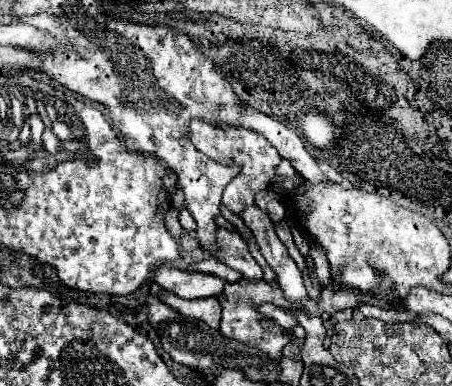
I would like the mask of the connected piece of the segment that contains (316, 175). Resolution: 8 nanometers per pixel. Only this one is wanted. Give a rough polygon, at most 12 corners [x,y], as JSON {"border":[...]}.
{"border":[[252,108],[218,116],[256,130],[306,182],[328,182],[296,132]]}

